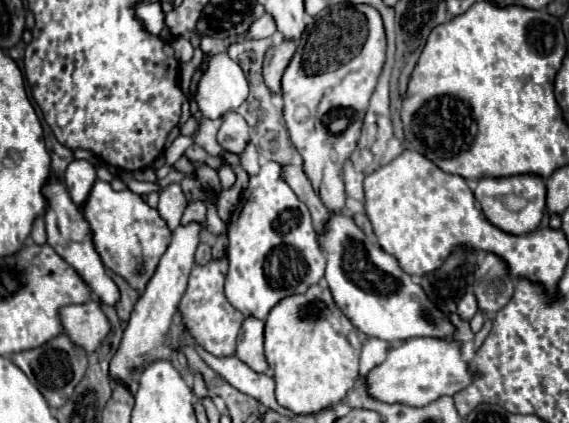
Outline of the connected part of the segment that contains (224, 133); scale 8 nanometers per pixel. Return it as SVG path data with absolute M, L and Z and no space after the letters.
M227 112L223 116L223 124L219 128L217 142L221 144L223 150L241 154L249 142L249 128L247 128L245 118L237 112Z

